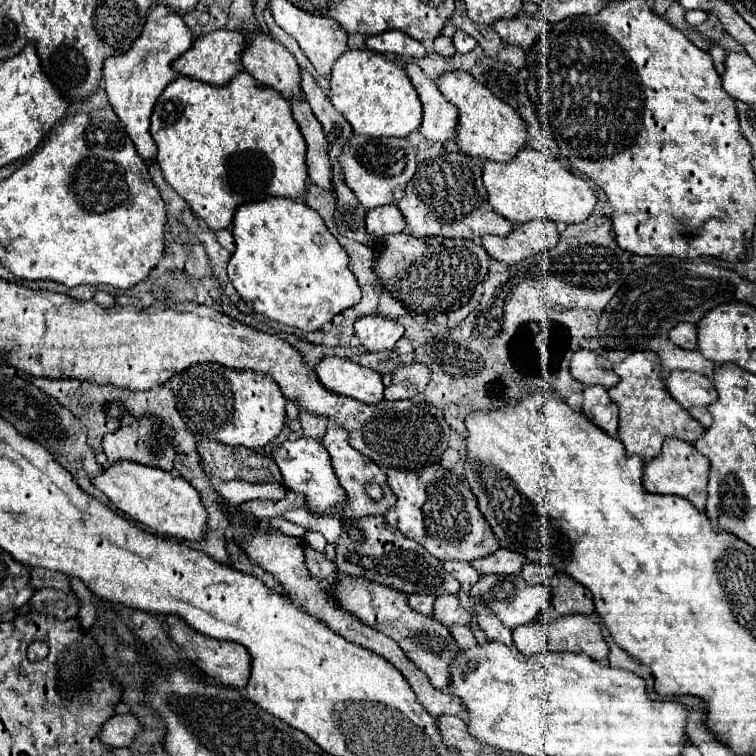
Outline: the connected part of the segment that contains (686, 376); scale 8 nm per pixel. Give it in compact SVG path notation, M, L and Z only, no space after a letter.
M688 370L670 372L664 378L664 384L670 396L684 408L708 406L718 398L712 382L698 372L688 372Z

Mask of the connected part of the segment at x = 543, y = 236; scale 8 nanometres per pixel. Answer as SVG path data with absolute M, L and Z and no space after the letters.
M532 220L516 226L512 234L500 236L482 236L482 246L494 260L506 264L516 264L532 254L550 250L558 244L556 224L548 220Z

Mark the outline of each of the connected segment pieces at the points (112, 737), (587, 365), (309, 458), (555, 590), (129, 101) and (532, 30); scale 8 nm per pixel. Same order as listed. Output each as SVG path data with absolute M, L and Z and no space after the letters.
M116 714L108 722L104 722L98 738L106 746L122 748L128 746L138 732L140 732L140 724L132 714Z
M576 350L570 362L570 372L584 386L600 384L612 388L618 384L618 376L612 372L612 364L594 350Z
M298 438L294 442L282 442L280 448L274 450L274 460L282 472L284 486L296 494L302 494L304 506L310 512L318 512L318 514L332 512L334 514L336 508L344 508L348 504L348 496L338 484L336 474L332 470L328 450L314 438Z
M558 572L552 582L552 600L546 606L544 612L536 616L538 622L554 620L560 616L570 616L570 614L592 614L594 604L592 604L592 594L588 588L572 580L570 576L564 576L564 572Z
M156 4L150 8L144 30L132 44L132 48L128 48L128 52L122 52L120 56L110 56L108 60L104 60L106 66L102 80L108 100L118 118L124 122L126 132L130 134L136 150L148 164L156 156L156 146L150 136L150 114L154 108L154 100L172 82L172 78L178 76L172 70L172 60L176 60L182 52L186 52L192 46L192 42L194 42L192 30L176 14L176 10L164 4Z
M514 16L512 20L496 20L492 28L500 34L500 38L508 44L530 48L530 44L544 32L548 32L550 24L536 16Z

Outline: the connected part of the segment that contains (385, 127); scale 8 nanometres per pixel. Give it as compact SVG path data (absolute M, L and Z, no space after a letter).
M346 50L332 68L328 98L344 114L354 134L364 136L408 136L420 128L422 104L402 66L370 50Z

